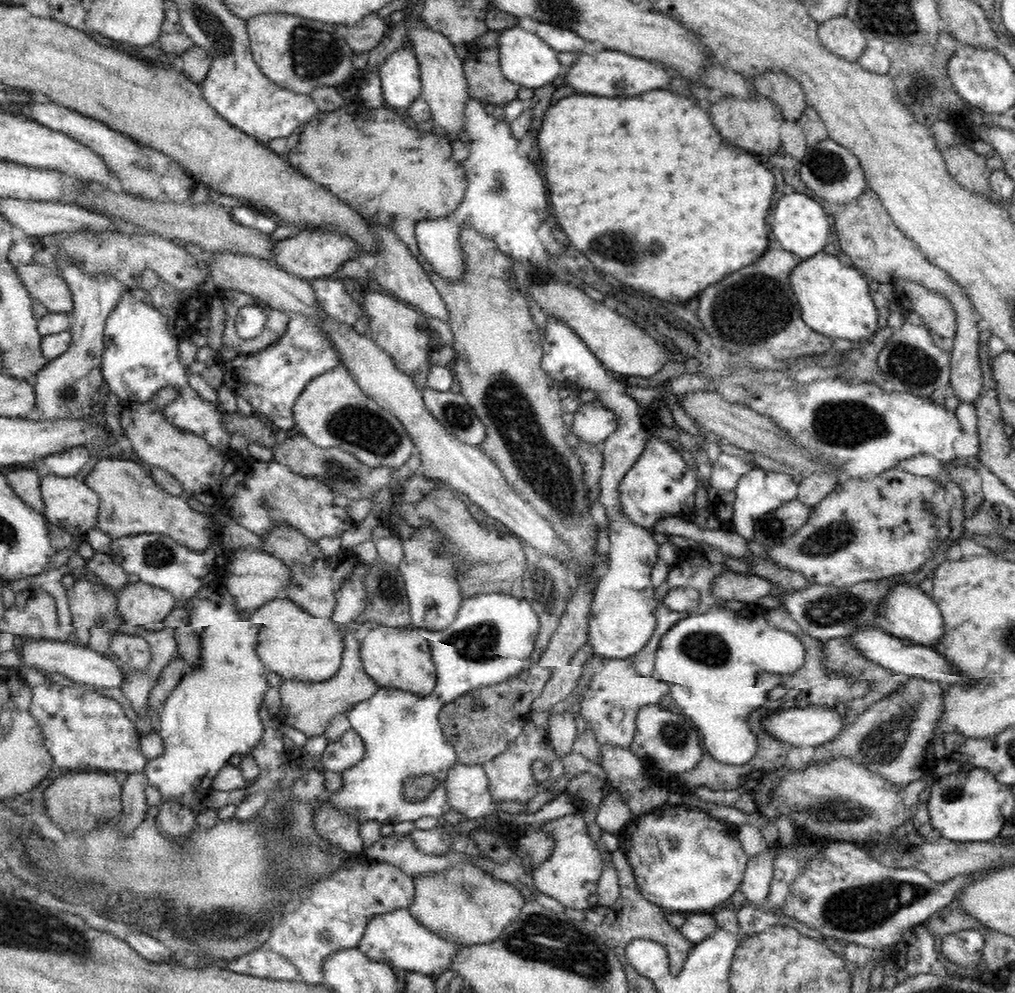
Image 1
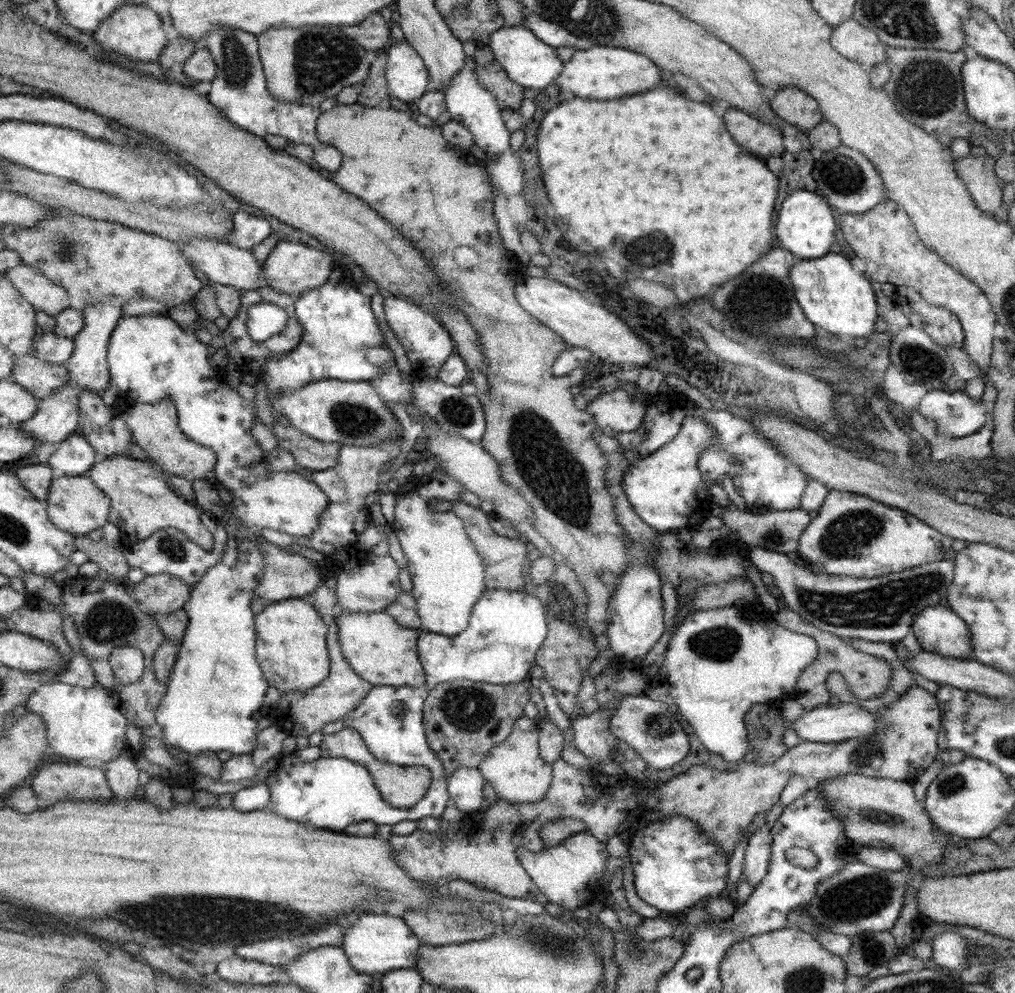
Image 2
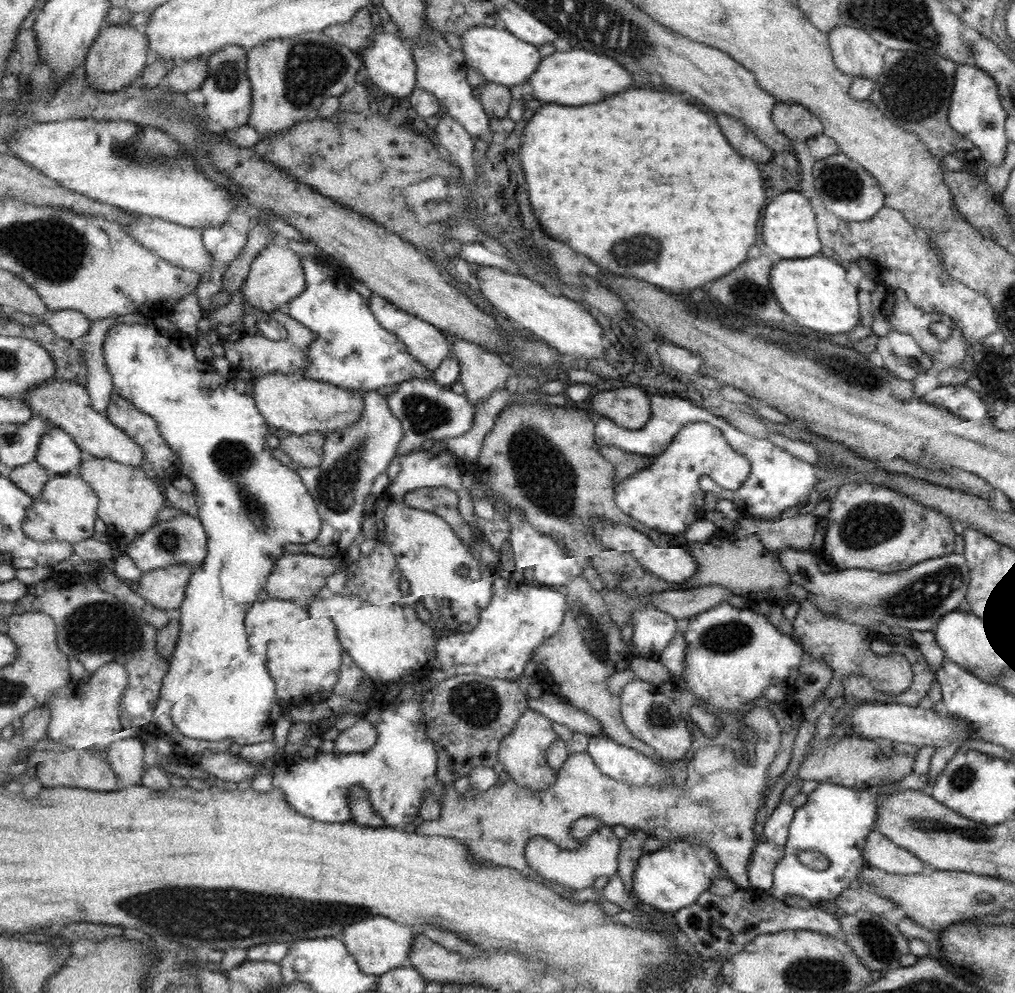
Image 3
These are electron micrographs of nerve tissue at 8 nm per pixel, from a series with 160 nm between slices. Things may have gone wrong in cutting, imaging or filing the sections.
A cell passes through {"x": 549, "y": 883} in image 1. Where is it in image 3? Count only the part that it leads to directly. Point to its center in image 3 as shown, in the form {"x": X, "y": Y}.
{"x": 597, "y": 856}

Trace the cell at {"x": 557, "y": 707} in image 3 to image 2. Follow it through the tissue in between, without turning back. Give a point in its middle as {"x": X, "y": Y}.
{"x": 591, "y": 735}

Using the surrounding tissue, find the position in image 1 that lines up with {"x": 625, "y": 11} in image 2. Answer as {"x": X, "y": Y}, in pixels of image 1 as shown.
{"x": 616, "y": 10}

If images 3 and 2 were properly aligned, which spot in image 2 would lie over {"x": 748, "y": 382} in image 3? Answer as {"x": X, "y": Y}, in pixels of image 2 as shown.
{"x": 757, "y": 379}

